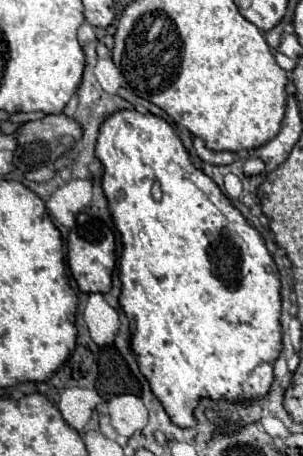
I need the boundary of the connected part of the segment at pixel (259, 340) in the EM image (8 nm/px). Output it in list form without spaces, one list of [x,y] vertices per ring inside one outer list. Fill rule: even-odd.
[[[119,109],[113,115],[109,115],[99,129],[99,137],[97,137],[97,145],[95,145],[95,157],[101,161],[103,165],[103,179],[101,179],[101,187],[103,193],[109,201],[109,209],[111,209],[111,217],[113,223],[117,227],[117,231],[121,233],[121,241],[123,241],[123,253],[119,259],[119,279],[121,279],[121,297],[119,297],[119,305],[123,309],[123,313],[129,319],[131,325],[131,349],[137,357],[139,369],[141,373],[149,379],[151,383],[151,391],[157,395],[157,399],[163,403],[165,411],[169,413],[171,421],[177,427],[193,427],[195,425],[195,417],[193,417],[193,409],[199,403],[201,397],[211,397],[211,399],[231,399],[231,401],[251,401],[253,397],[265,395],[273,383],[273,363],[281,353],[281,325],[279,325],[279,317],[281,317],[281,297],[279,297],[279,273],[277,267],[265,247],[263,237],[259,235],[259,231],[255,227],[251,227],[245,217],[229,203],[229,199],[219,191],[219,187],[215,185],[213,179],[209,179],[201,169],[197,169],[191,159],[189,153],[185,151],[181,139],[175,135],[175,131],[171,129],[171,125],[157,117],[157,115],[143,115],[135,109]],[[153,177],[157,177],[161,181],[161,201],[153,201],[151,197],[151,185],[153,185]]]

